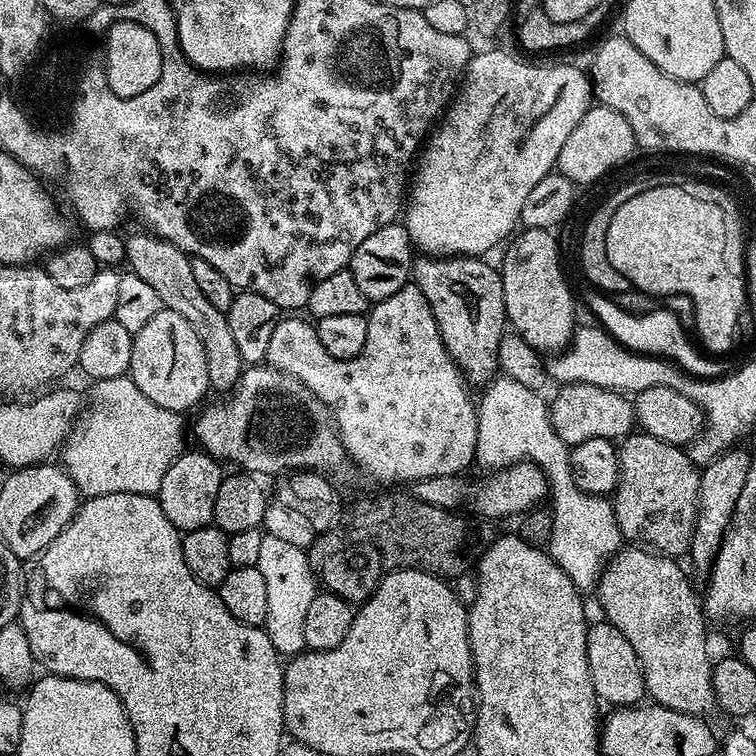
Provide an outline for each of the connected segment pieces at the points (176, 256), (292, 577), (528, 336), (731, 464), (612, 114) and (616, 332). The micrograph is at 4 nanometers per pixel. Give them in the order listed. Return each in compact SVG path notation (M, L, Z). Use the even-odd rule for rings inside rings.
M147 230L139 231L126 239L127 267L157 292L163 307L174 310L174 314L182 314L182 318L186 318L186 322L194 326L194 334L198 334L198 342L202 342L202 350L206 354L206 378L211 391L220 392L216 394L231 393L246 365L242 354L238 354L238 346L234 342L226 313L218 310L218 306L214 306L203 296L202 289L190 270L187 252L161 236L154 236Z
M265 534L262 538L260 557L256 567L266 582L266 618L262 625L270 642L274 642L274 650L281 657L299 656L308 648L306 642L305 623L306 609L314 602L318 585L312 573L312 564L308 561L309 553L305 549L287 543L285 540Z
M547 228L517 231L503 249L504 265L498 268L507 323L515 335L521 336L541 354L563 352L571 344L572 333L578 327L576 304L572 301L568 280L560 269L560 248L552 236L555 235Z
M733 446L727 452L720 453L708 464L703 465L700 474L696 517L686 553L687 559L692 559L693 566L702 574L710 572L719 547L722 546L723 536L735 517L738 498L746 483L746 474L749 473L752 456L753 453L744 449L744 446Z
M593 106L582 118L582 122L578 122L574 130L570 130L570 138L562 142L555 167L577 186L592 184L599 176L606 175L611 168L618 167L637 148L634 130L630 130L630 122L626 122L626 118L618 114L618 110Z
M599 290L589 291L588 308L597 316L599 327L609 332L618 343L645 356L658 356L661 360L675 364L681 372L697 378L715 378L721 375L722 368L716 365L717 357L704 351L699 343L694 342L686 333L685 325L678 322L674 314L666 310L654 310L650 314L630 314L627 310L618 310L614 302Z

